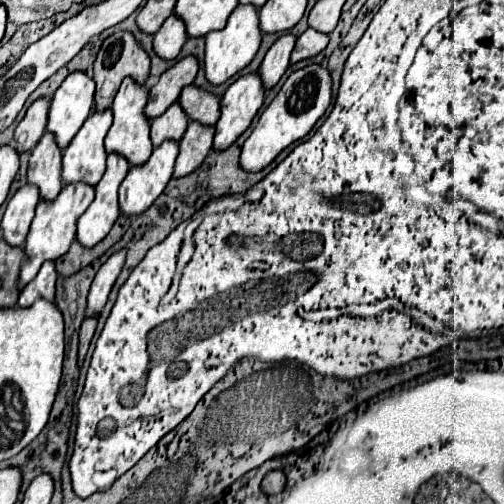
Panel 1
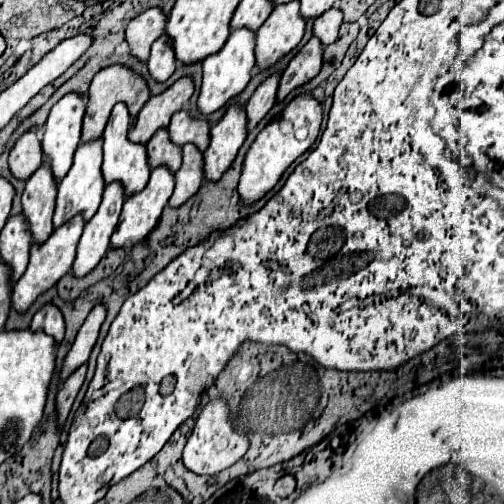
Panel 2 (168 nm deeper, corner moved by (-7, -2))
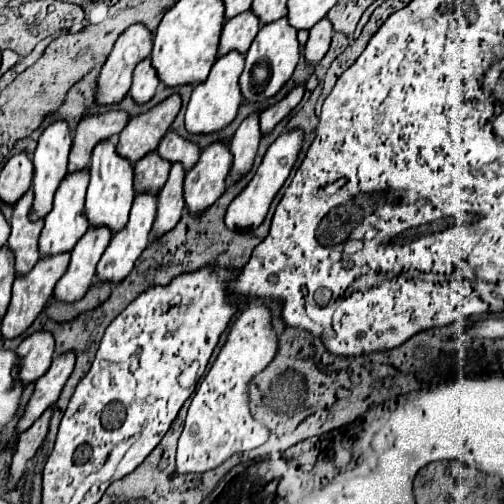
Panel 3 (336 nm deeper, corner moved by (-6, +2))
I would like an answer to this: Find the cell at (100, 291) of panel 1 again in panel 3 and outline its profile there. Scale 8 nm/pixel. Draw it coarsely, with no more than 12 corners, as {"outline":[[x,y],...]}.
{"outline":[[75,350],[53,360],[17,424],[25,432],[57,402],[75,368]]}

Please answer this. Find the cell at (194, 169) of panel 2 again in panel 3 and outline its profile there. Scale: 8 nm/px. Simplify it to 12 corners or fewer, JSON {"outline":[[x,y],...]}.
{"outline":[[183,164],[159,192],[153,236],[171,230],[185,206]]}

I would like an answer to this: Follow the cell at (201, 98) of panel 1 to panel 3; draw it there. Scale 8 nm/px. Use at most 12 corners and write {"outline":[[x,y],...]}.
{"outline":[[175,130],[157,146],[159,156],[189,170],[199,160],[199,146]]}

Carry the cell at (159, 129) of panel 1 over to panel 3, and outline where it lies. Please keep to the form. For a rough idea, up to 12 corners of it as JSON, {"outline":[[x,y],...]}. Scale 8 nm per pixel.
{"outline":[[157,152],[135,162],[135,192],[159,192],[171,162]]}

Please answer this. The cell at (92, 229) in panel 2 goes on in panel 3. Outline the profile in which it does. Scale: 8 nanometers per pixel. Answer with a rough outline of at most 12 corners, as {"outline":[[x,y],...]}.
{"outline":[[91,226],[71,252],[55,298],[79,300],[95,278],[107,226]]}

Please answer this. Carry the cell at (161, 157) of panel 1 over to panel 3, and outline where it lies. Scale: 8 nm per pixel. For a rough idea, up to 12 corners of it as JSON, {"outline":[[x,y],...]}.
{"outline":[[135,196],[125,228],[97,264],[117,284],[149,242],[159,196]]}

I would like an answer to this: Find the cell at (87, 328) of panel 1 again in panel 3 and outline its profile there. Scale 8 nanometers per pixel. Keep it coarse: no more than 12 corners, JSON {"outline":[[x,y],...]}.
{"outline":[[53,408],[23,432],[11,464],[9,488],[17,484],[45,442]]}

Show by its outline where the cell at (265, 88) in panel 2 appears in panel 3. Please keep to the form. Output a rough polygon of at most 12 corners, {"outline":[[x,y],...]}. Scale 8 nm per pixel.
{"outline":[[259,112],[231,140],[231,178],[247,174],[261,140]]}

